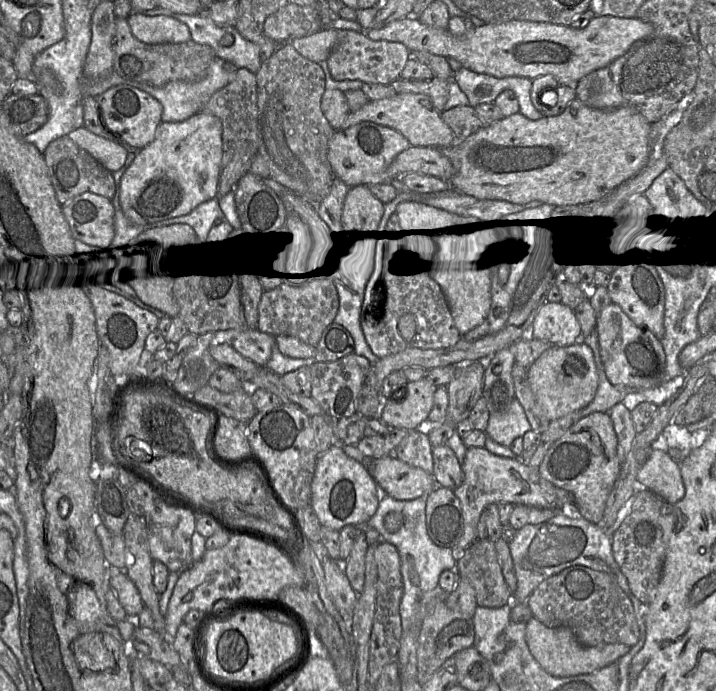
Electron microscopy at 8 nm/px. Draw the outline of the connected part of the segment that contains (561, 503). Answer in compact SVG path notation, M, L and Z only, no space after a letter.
M485 447L467 448L461 463L463 481L454 494L460 500L464 529L458 544L452 548L457 554L463 552L477 539L477 524L489 504L509 502L543 508L559 508L563 513L576 513L573 495L544 479L538 468L524 463L520 457L507 458L489 452Z

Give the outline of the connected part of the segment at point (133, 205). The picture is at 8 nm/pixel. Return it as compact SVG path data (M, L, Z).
M198 112L182 122L161 122L154 140L135 152L135 158L120 180L120 205L129 222L148 226L190 214L198 205L217 196L222 169L222 124L218 117Z

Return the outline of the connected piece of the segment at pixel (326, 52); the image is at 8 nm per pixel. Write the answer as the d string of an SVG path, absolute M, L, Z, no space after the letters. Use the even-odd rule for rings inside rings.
M322 29L309 36L295 38L290 44L304 58L320 63L328 59L336 38L336 30Z

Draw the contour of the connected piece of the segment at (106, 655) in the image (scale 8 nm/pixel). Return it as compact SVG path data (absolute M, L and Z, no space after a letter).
M100 632L85 633L77 637L72 643L72 651L82 669L99 672L115 666L115 660L106 648Z

